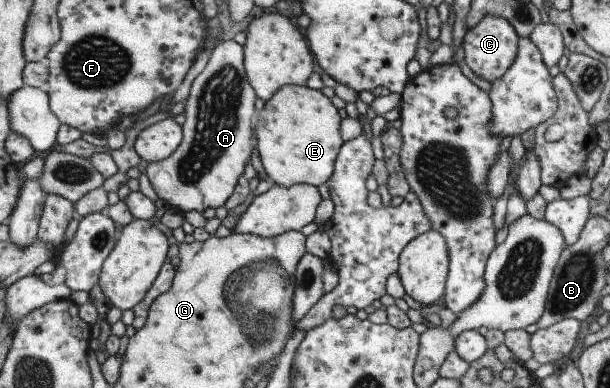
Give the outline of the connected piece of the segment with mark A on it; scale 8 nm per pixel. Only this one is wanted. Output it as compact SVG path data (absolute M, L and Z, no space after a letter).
M234 40L219 43L208 59L204 70L194 79L188 97L184 101L184 123L182 126L182 143L166 159L150 162L147 176L160 199L171 207L171 210L203 212L208 207L216 209L225 205L233 194L237 181L244 173L244 167L250 161L254 151L255 139L252 129L252 116L255 115L254 102L257 95L248 81L243 56L243 45Z

